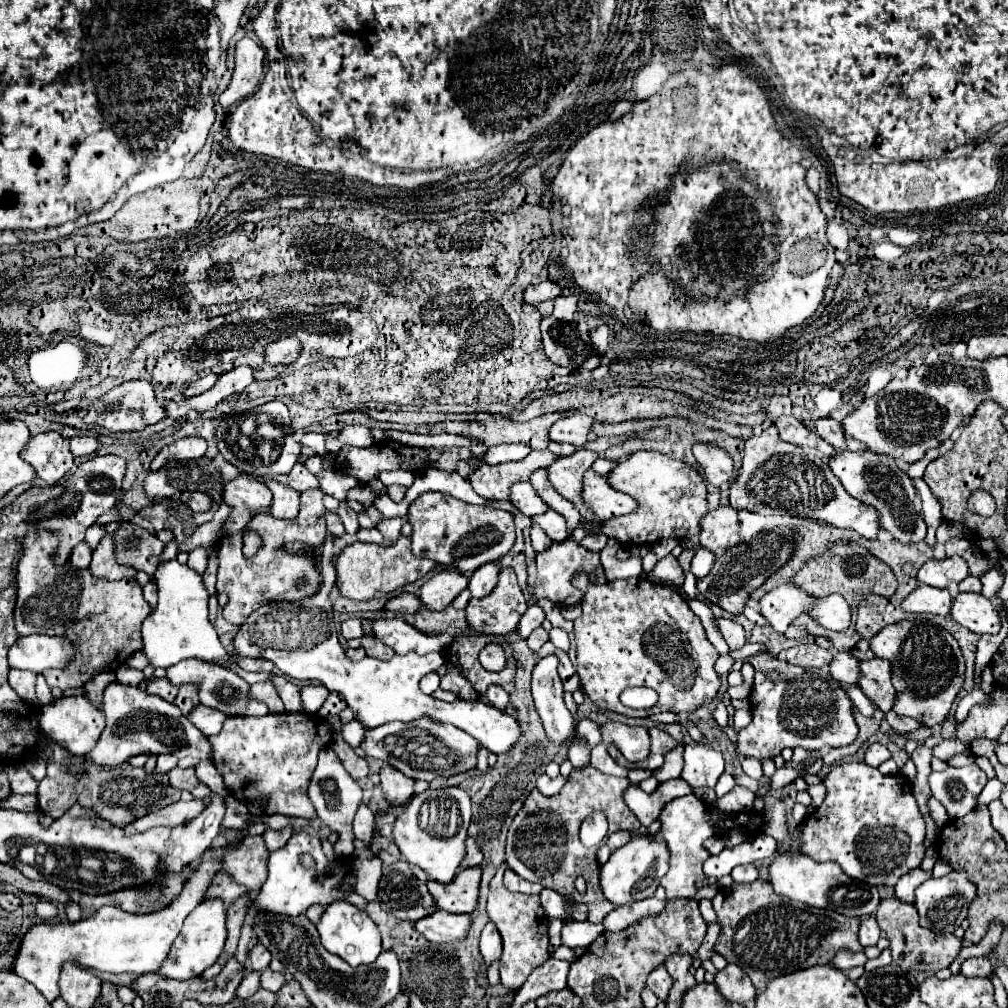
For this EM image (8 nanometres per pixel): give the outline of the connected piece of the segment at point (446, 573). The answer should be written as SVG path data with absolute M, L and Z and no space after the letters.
M445 568L431 576L419 590L421 602L431 610L445 610L469 584L469 576L455 568Z

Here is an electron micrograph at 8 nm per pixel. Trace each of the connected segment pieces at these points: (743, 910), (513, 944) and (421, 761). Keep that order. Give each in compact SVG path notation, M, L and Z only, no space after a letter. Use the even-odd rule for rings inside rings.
M759 878L759 880L755 880L755 882L749 882L749 884L747 884L747 882L741 882L741 884L731 884L727 890L721 890L721 892L719 892L719 894L713 898L713 908L715 908L717 916L719 916L719 920L727 920L727 934L721 934L721 936L719 936L719 940L717 940L717 944L715 944L715 952L717 952L717 954L721 954L721 956L725 956L725 958L727 958L727 962L735 962L735 964L737 964L737 966L739 966L739 968L741 968L741 970L743 970L743 972L745 972L745 974L751 978L751 982L755 984L757 992L763 992L763 990L765 990L765 984L767 984L771 978L777 978L777 976L783 976L783 974L791 974L791 972L797 972L797 970L805 970L805 968L811 968L811 966L817 966L817 964L829 964L829 962L833 960L835 952L837 952L837 950L841 950L841 948L847 948L847 950L851 950L851 952L859 952L859 950L863 950L863 946L859 944L859 938L857 938L857 930L859 930L859 924L861 924L861 920L859 920L859 918L847 918L847 916L841 916L841 914L837 914L837 912L831 912L831 910L819 910L819 908L811 908L811 906L807 906L807 904L803 904L803 902L795 902L795 900L789 900L789 898L785 898L785 896L779 896L779 894L775 894L775 892L773 892L773 888L771 888L771 882L767 882L767 880L761 880L761 878ZM723 894L727 894L727 906L717 910L717 908L715 908L715 904L717 904L719 900L721 900L721 904L723 904Z
M503 864L491 880L489 898L487 898L487 912L489 920L497 926L503 938L503 956L501 956L501 982L509 990L517 990L527 976L541 966L549 958L549 934L545 924L545 910L540 903L539 895L515 894L503 886L503 874L507 866Z
M419 718L417 722L389 722L365 730L361 748L367 756L379 758L415 780L431 782L439 776L455 776L477 768L477 752L481 744L455 726L437 726L437 722L429 722L429 718Z

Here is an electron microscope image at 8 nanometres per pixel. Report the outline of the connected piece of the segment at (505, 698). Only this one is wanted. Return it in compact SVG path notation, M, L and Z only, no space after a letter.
M489 686L487 690L487 700L491 706L495 706L497 710L505 710L507 708L507 702L509 702L509 694L501 688L501 686Z

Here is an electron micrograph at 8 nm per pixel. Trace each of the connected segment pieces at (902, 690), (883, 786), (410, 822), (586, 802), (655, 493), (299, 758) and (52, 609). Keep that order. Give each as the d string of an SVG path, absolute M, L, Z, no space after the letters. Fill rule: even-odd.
M905 620L885 626L869 640L869 644L875 656L887 658L893 666L893 686L897 688L897 702L893 710L901 716L911 716L925 726L943 724L965 676L965 658L957 640L935 622Z
M853 762L831 766L831 772L827 774L823 784L827 788L823 804L803 822L803 854L811 856L817 862L837 862L845 874L849 874L855 880L869 882L873 886L895 886L905 872L921 864L925 856L923 840L926 837L926 825L925 820L921 818L921 812L917 810L911 784L905 776L883 776L877 768Z
M449 788L447 792L441 790L425 790L421 796L417 796L417 800L413 802L413 806L409 806L393 824L393 840L399 846L403 858L419 868L423 868L433 880L441 882L441 884L449 884L457 870L461 860L465 858L465 838L467 838L467 826L471 820L471 802L469 802L469 794L461 788ZM427 800L439 800L437 802L437 810L435 814L429 818L427 826L419 826L419 810L423 806L423 802Z
M591 768L572 769L572 773L563 786L561 794L557 796L543 796L539 790L533 790L523 808L513 818L513 824L507 834L507 866L515 870L521 878L529 882L539 882L545 888L553 888L563 896L569 896L577 902L585 904L599 904L589 906L589 922L601 924L603 918L615 908L607 898L603 898L599 888L599 864L595 858L597 848L585 848L579 840L579 826L581 822L593 812L605 812L609 818L609 832L619 828L623 830L637 830L641 822L637 816L627 808L623 800L623 790L629 786L627 778L617 778L601 774L599 770ZM577 878L585 878L587 890L583 896L575 888Z
M635 452L613 468L609 474L609 484L621 488L639 500L639 508L633 514L617 516L603 524L603 534L617 538L625 546L655 544L661 538L693 538L701 532L699 520L707 510L707 486L701 474L681 462L659 452Z
M267 714L261 718L227 718L223 730L209 738L213 746L213 762L223 774L229 792L245 802L265 798L267 814L295 814L315 818L315 808L307 796L307 788L317 764L321 748L329 746L331 732L327 724L303 714Z
M39 528L25 534L17 564L19 600L15 606L15 628L19 634L65 636L75 642L77 652L65 668L43 672L51 688L65 692L85 684L99 672L117 670L131 654L143 650L141 622L151 614L151 606L145 602L135 578L109 582L95 578L87 568L75 568L69 560L59 566L51 560L57 548L59 540L53 530Z

